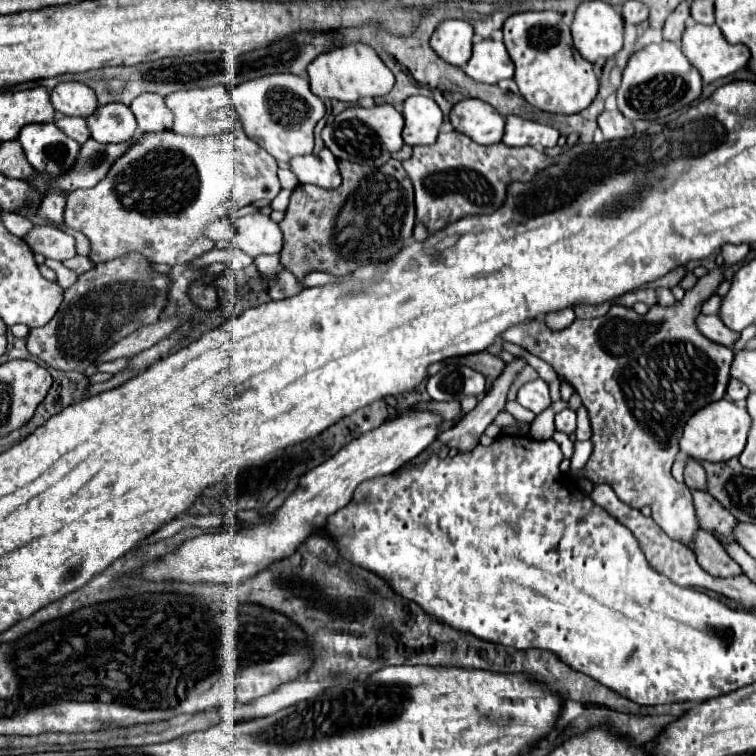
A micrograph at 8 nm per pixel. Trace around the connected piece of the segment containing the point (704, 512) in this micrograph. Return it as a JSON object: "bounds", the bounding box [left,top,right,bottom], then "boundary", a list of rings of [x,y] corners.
{"bounds":[691,489,737,539],"boundary":[[[693,489],[691,493],[699,525],[709,533],[717,531],[733,539],[733,527],[737,525],[737,519],[733,519],[733,515],[729,515],[729,511],[725,511],[725,507],[721,507],[721,503],[717,503],[717,499],[713,499],[707,491]]]}

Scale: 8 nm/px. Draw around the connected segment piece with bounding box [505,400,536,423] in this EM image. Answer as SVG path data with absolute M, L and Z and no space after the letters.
M516 400L507 401L505 404L505 410L508 411L517 420L532 423L536 418L536 415L519 405Z

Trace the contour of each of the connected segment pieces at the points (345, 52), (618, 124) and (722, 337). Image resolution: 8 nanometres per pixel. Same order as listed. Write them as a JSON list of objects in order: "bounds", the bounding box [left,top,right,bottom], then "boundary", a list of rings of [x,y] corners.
[{"bounds":[309,43,395,103],"boundary":[[[351,43],[347,47],[321,53],[321,57],[309,65],[309,81],[311,91],[321,99],[337,99],[345,103],[357,103],[361,97],[383,97],[395,85],[395,77],[389,67],[369,45],[363,43]]]},{"bounds":[599,111,635,141],"boundary":[[[603,111],[599,115],[599,129],[603,131],[605,141],[613,141],[613,139],[625,139],[629,135],[635,133],[631,121],[627,121],[621,111]]]},{"bounds":[697,315,739,347],"boundary":[[[699,315],[697,327],[705,337],[709,337],[711,341],[721,343],[725,347],[733,347],[739,339],[739,333],[729,331],[729,327],[725,327],[725,323],[721,323],[721,319],[717,315]]]}]

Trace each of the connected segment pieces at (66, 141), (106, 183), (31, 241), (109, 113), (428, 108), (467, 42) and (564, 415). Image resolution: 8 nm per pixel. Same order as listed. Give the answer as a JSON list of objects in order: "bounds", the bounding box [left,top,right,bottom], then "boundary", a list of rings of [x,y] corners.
[{"bounds":[19,123,81,175],"boundary":[[[33,123],[21,129],[19,143],[27,155],[27,161],[33,169],[43,175],[63,175],[67,173],[79,155],[81,145],[67,137],[55,123]]]},{"bounds":[65,131,281,263],"boundary":[[[175,131],[143,133],[111,165],[101,183],[91,189],[75,189],[67,195],[65,223],[89,239],[89,259],[93,263],[107,263],[129,251],[141,251],[151,263],[189,263],[215,247],[213,241],[203,237],[203,225],[233,211],[233,191],[235,207],[251,205],[259,199],[275,199],[281,191],[277,161],[243,131],[229,131],[213,137],[187,137]]]},{"bounds":[25,225,75,261],"boundary":[[[33,225],[33,229],[25,235],[25,243],[33,253],[43,255],[45,259],[67,261],[75,257],[75,239],[51,225]]]},{"bounds":[87,103,137,143],"boundary":[[[123,103],[97,107],[97,111],[87,117],[87,125],[97,143],[123,143],[137,131],[137,121],[131,109]]]},{"bounds":[403,95,443,147],"boundary":[[[423,95],[407,97],[403,103],[403,141],[411,147],[415,145],[431,145],[439,135],[439,127],[443,123],[443,113],[433,99]]]},{"bounds":[431,19,473,67],"boundary":[[[447,19],[435,29],[431,37],[431,49],[445,63],[463,67],[471,57],[471,37],[473,27],[467,21]]]},{"bounds":[555,409,575,433],"boundary":[[[563,409],[561,413],[555,415],[555,429],[563,431],[563,433],[573,433],[575,431],[575,411],[571,409]]]}]

